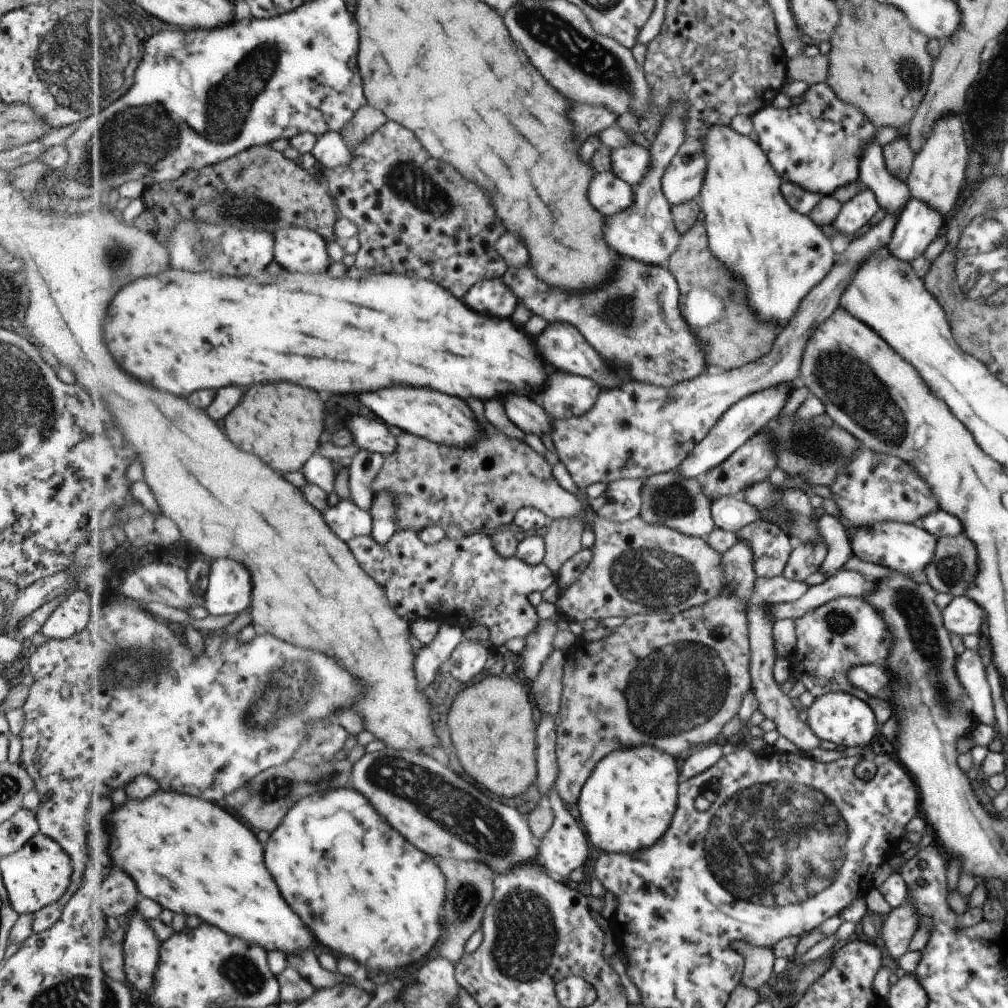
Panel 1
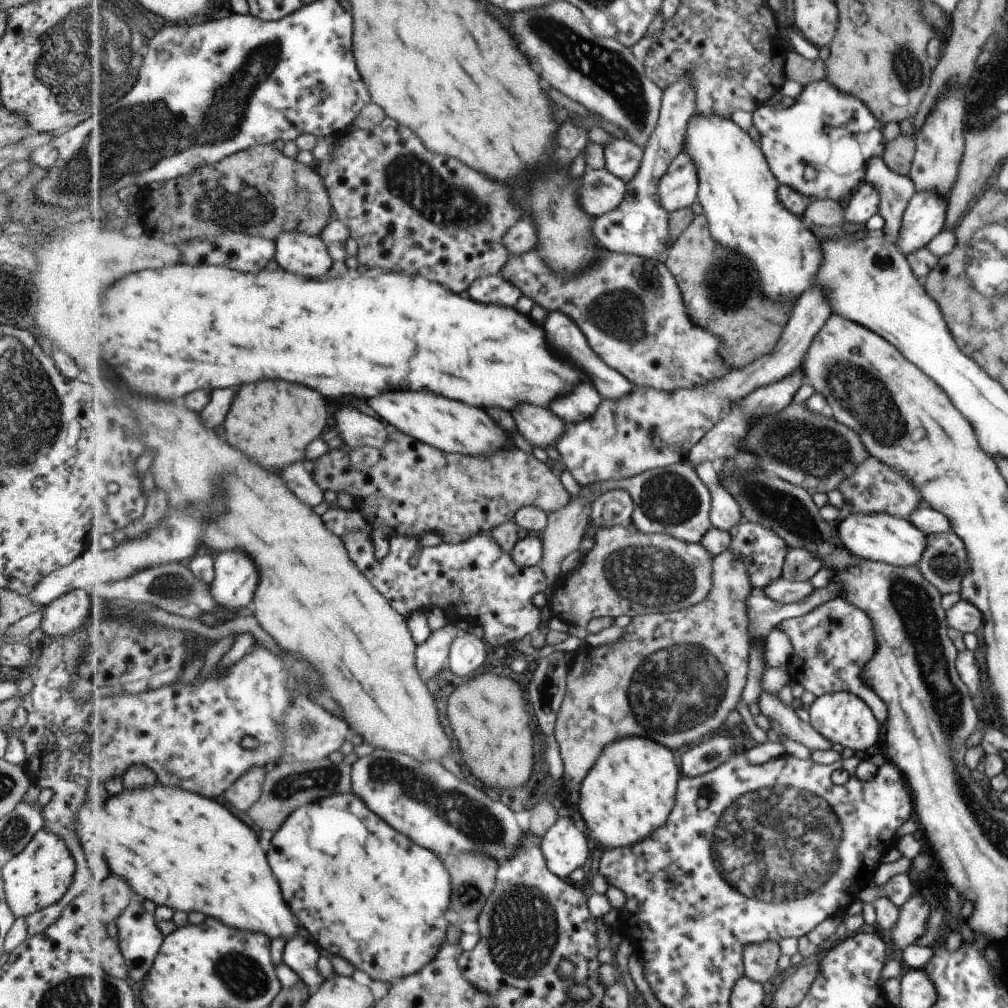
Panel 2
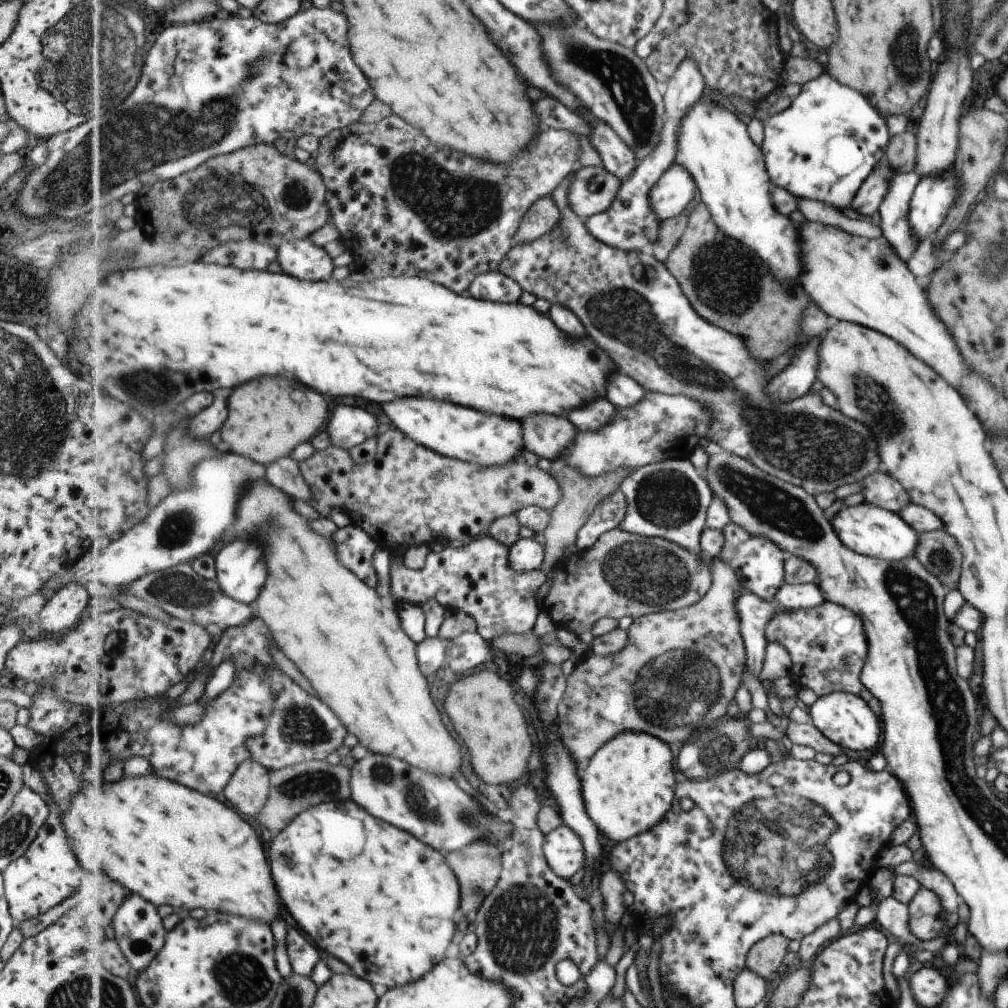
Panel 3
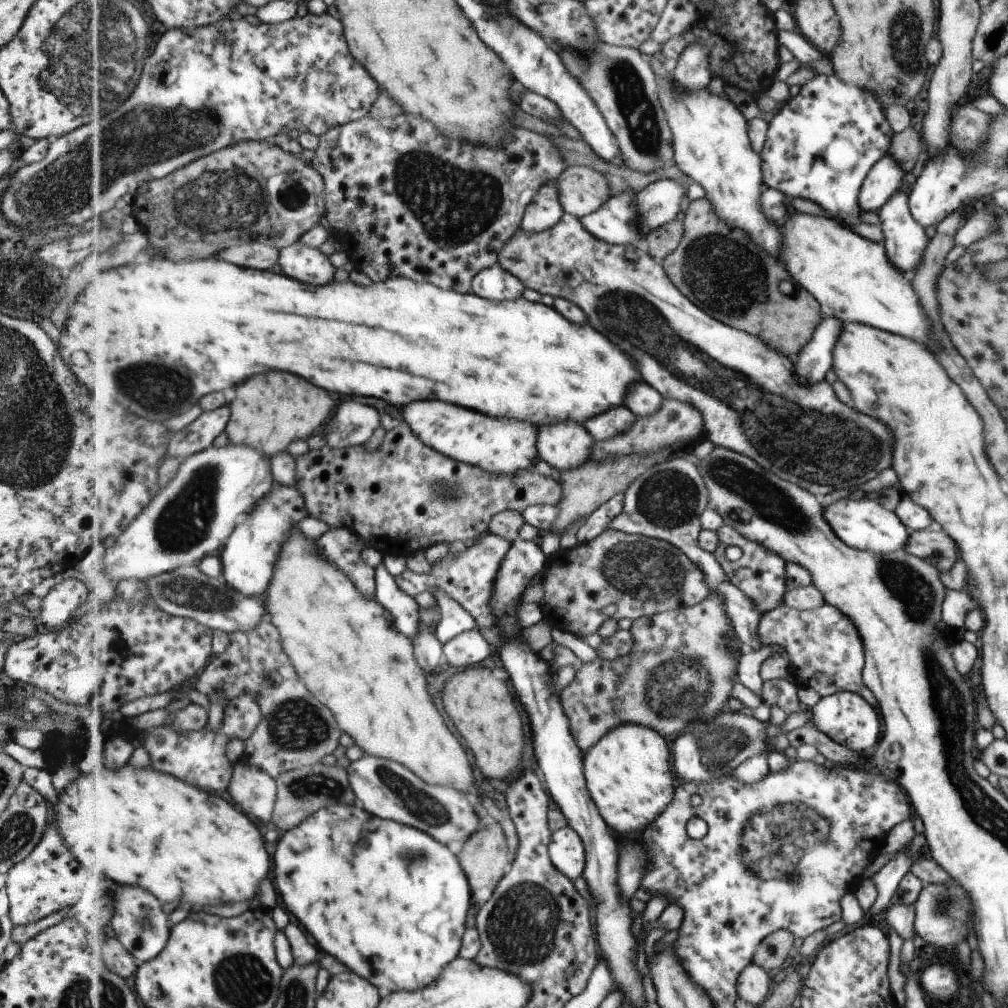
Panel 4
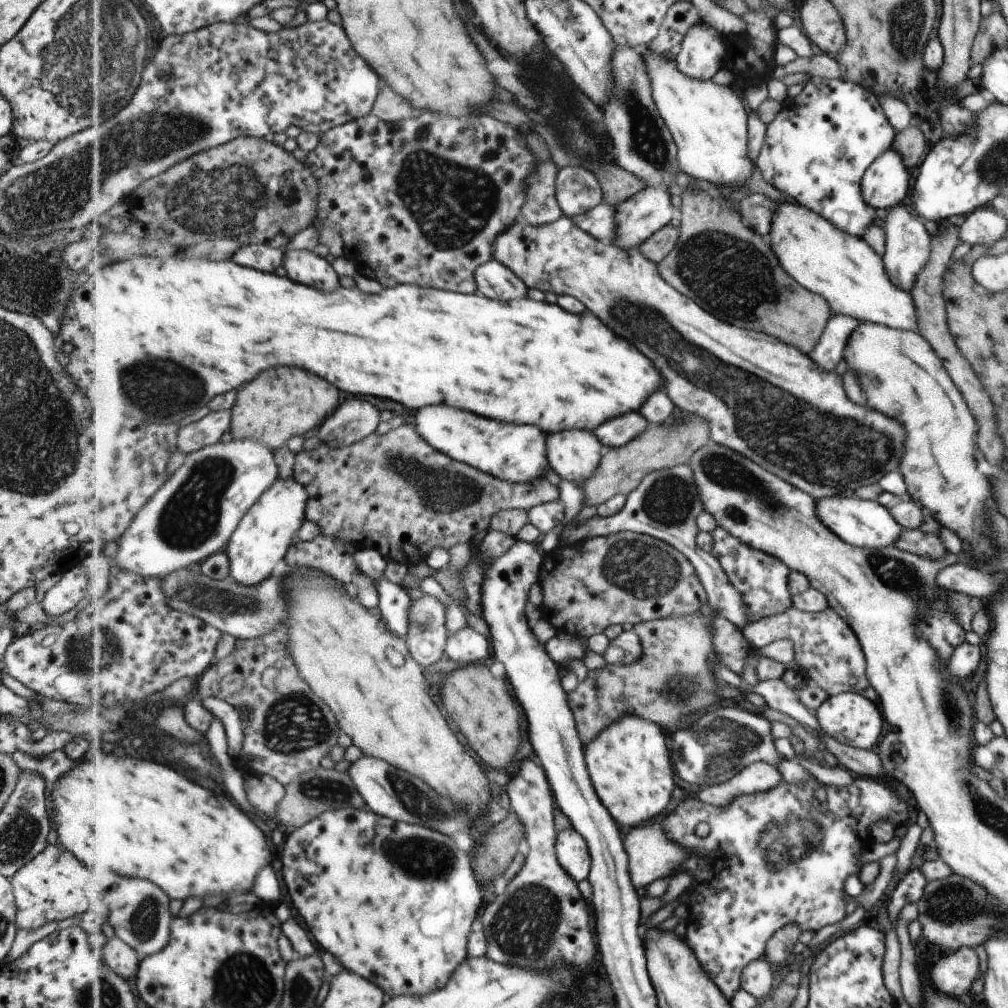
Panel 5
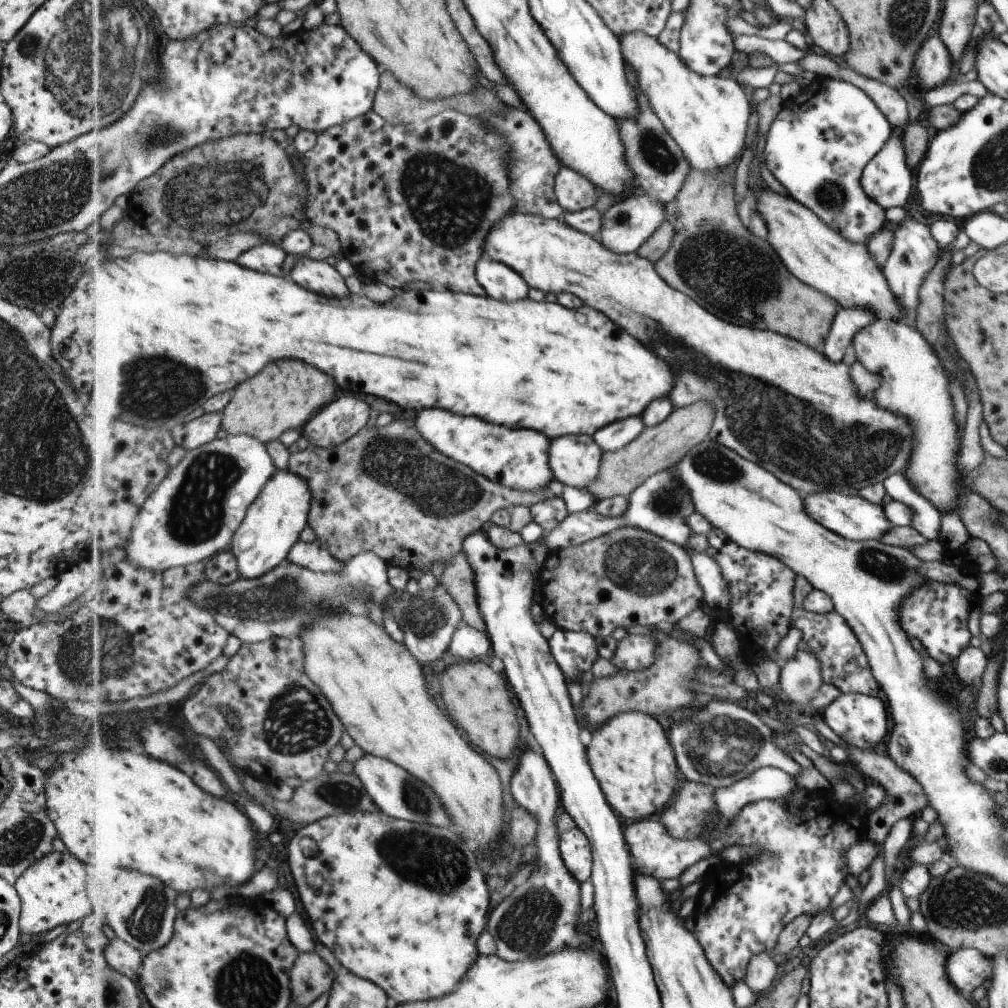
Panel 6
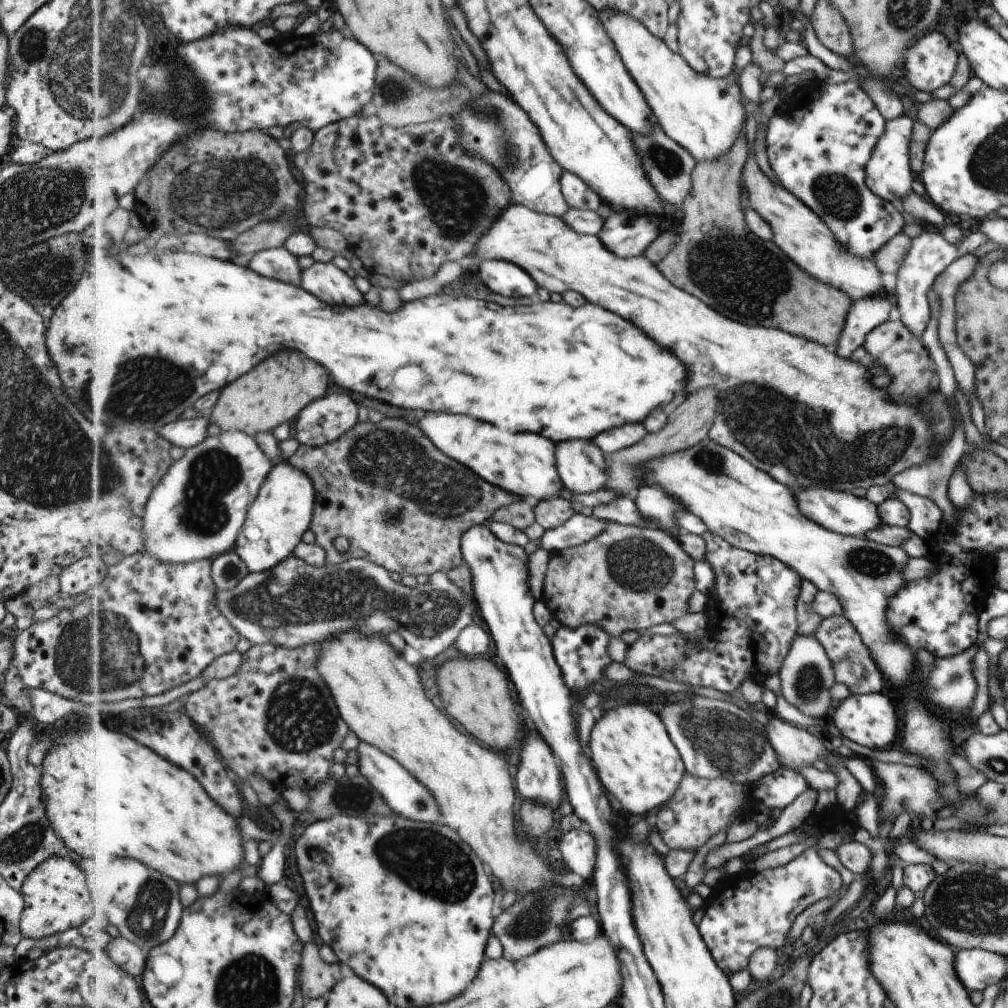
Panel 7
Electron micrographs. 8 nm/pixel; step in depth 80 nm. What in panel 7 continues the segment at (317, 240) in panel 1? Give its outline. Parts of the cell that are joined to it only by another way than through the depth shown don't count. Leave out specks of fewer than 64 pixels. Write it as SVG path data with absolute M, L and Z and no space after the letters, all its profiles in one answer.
M316 261L312 267L304 269L301 284L327 304L339 306L361 306L365 302L369 304L366 294L357 288L353 277L335 264Z

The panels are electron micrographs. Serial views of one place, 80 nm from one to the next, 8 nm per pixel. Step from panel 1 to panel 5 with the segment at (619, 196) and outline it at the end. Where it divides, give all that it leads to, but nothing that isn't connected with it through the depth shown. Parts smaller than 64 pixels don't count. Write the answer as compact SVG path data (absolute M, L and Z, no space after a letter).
M582 166L560 169L557 178L559 204L568 217L586 213L604 202L604 192L593 171Z

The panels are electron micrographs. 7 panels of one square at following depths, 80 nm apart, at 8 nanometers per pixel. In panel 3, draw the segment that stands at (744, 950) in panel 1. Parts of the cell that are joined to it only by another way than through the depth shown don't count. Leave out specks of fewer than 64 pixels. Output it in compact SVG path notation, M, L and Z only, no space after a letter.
M769 934L755 942L755 946L747 954L747 968L756 972L764 980L779 968L789 940L781 934Z

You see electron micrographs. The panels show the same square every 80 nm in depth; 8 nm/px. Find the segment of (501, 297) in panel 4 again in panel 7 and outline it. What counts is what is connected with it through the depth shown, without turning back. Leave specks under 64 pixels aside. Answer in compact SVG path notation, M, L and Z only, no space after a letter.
M491 259L480 264L479 278L491 292L499 297L535 297L539 283L518 264L506 260Z

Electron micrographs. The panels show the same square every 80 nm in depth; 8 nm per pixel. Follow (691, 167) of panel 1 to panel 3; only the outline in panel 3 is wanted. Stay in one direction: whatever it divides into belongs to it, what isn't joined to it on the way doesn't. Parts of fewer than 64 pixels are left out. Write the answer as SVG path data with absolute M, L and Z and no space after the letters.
M676 162L652 186L651 202L658 219L665 222L667 219L683 215L685 208L695 198L695 188L698 188L695 179L683 165Z

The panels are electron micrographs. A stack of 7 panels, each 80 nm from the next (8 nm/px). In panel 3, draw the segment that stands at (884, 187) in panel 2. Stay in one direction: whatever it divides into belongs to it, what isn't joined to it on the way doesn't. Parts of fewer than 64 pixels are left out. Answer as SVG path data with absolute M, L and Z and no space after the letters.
M915 171L895 173L890 178L889 190L878 212L880 234L903 262L911 258L918 245L907 222L908 202L917 181L918 174Z

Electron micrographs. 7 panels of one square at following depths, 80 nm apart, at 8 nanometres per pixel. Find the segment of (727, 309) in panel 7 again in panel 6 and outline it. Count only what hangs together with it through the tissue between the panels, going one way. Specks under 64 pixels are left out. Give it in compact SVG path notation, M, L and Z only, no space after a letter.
M733 167L715 172L697 169L690 172L677 198L679 215L673 220L676 233L672 247L655 263L656 268L659 268L663 280L667 280L673 288L689 294L693 300L699 300L699 304L711 308L711 312L715 312L717 316L723 316L725 320L731 320L735 324L771 328L773 332L783 332L783 336L791 336L795 340L801 340L803 344L809 344L815 350L820 350L839 312L839 304L835 299L803 284L803 281L793 276L786 265L779 262L771 246L747 230L735 200L734 176Z

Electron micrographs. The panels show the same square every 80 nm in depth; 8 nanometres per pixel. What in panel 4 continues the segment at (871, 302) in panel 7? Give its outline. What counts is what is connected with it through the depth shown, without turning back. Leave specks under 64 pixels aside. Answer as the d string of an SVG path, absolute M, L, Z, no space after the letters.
M825 317L819 322L810 342L793 357L798 381L813 384L824 380L825 372L832 368L831 354L842 332L842 324L833 317Z

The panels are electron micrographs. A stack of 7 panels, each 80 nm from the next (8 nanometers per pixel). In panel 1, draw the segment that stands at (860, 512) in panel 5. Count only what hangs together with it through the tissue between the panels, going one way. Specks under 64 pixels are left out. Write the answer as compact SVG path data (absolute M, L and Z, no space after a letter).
M897 522L875 524L871 528L855 528L855 532L847 533L851 554L861 561L883 566L893 572L901 572L911 576L923 571L934 558L938 538L931 536L918 524Z

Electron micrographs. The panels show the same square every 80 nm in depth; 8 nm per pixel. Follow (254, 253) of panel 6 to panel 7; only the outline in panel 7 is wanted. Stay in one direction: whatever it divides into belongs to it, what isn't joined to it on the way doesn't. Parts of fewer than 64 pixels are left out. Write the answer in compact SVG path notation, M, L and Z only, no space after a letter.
M285 247L255 253L248 266L263 276L301 286L304 268Z

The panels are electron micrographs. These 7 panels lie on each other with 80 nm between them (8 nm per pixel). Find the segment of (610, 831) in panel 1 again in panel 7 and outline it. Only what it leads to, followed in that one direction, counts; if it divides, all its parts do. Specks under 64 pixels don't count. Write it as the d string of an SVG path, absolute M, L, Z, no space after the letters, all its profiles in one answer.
M625 703L597 716L590 755L607 791L631 814L647 816L670 802L685 776L685 766L663 720L645 703Z

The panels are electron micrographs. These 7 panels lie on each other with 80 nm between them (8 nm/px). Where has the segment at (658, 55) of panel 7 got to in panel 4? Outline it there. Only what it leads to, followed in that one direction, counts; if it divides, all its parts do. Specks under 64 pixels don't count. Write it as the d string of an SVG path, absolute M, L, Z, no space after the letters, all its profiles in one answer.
M669 73L667 78L662 79L664 79L664 83L658 86L658 97L674 133L675 165L692 182L698 183L705 190L705 196L714 204L719 217L726 220L732 227L739 227L748 232L755 244L759 244L759 248L767 248L767 252L778 260L782 233L779 232L778 224L769 223L758 207L758 196L761 195L764 188L763 168L761 158L749 140L748 120L745 120L743 112L737 108L737 104L729 96L713 94L706 88L694 91L680 89L678 82L673 80L673 73Z

